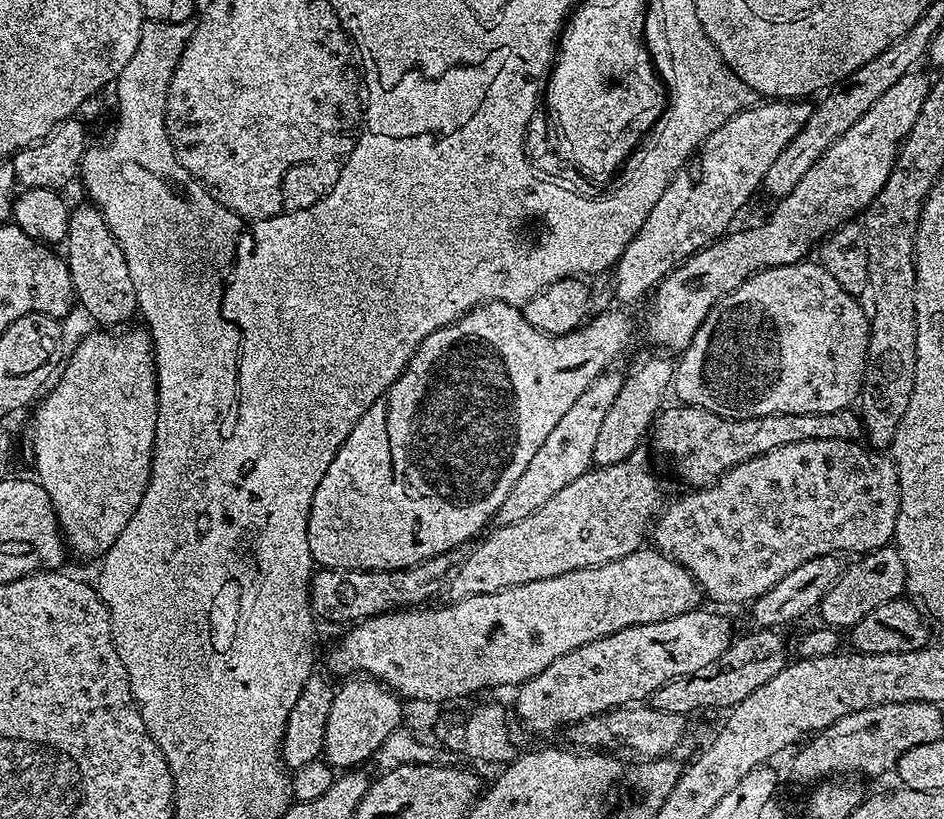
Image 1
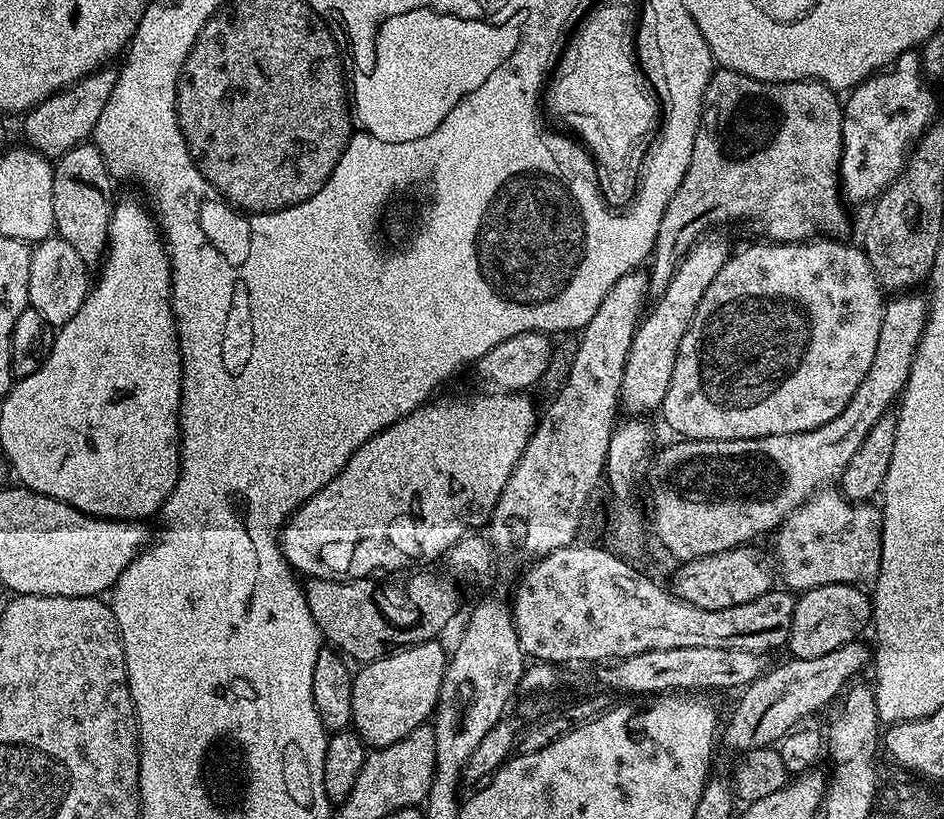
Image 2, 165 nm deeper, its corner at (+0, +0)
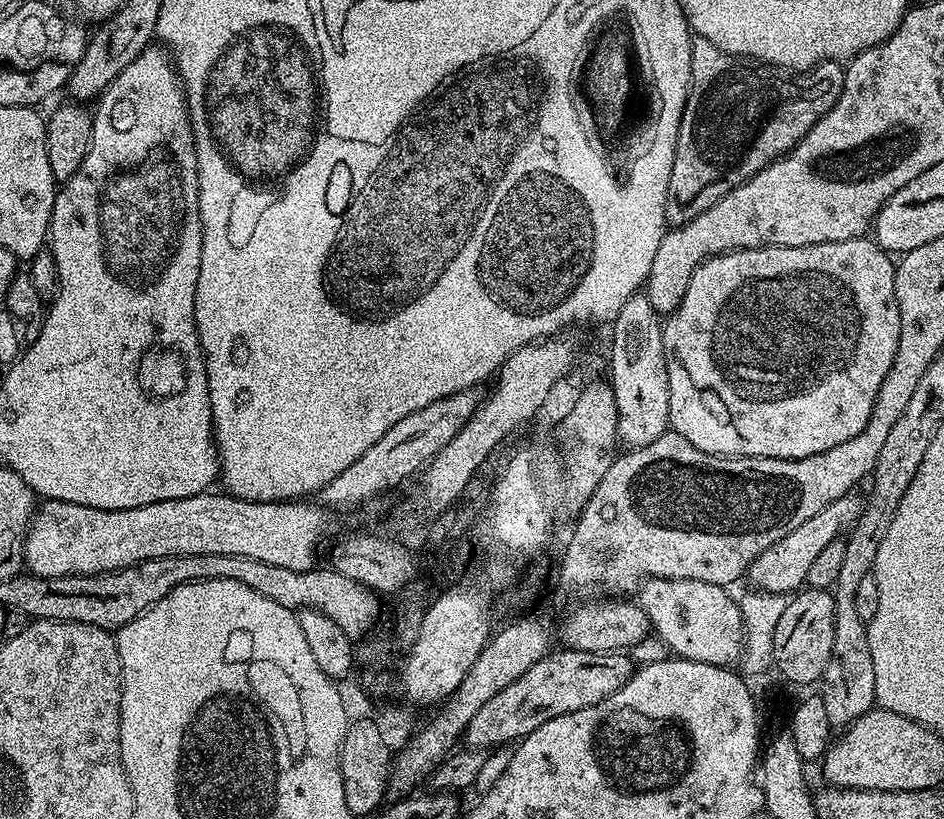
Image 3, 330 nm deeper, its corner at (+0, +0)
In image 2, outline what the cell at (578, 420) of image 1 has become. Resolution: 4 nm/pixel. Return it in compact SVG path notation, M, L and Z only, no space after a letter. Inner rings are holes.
M717 67L712 73L710 82L706 86L704 105L700 111L700 125L698 134L694 138L694 154L690 154L690 166L686 170L686 178L682 178L682 186L674 190L666 210L662 214L662 222L658 222L656 244L652 247L648 273L648 294L655 298L660 296L670 286L670 278L674 278L676 267L684 261L684 256L696 245L697 240L705 234L711 233L715 224L728 224L731 220L749 220L760 232L765 232L769 241L778 244L799 244L823 237L827 234L832 238L844 238L848 232L848 216L844 213L845 201L842 199L840 187L840 155L844 149L844 110L842 100L833 89L828 88L818 80L791 80L790 82L766 82L758 78L750 78L746 74L738 74L729 68Z

